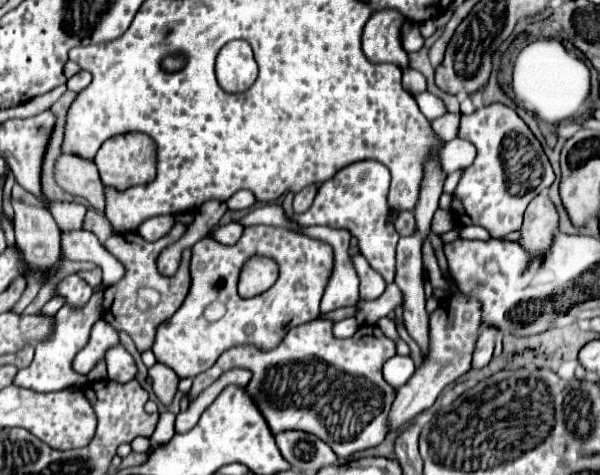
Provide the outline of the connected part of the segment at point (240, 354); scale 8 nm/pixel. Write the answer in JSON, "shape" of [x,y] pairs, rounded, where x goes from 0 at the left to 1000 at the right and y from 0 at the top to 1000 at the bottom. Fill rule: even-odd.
{"shape":[[[540,667],[490,688],[477,701],[473,718],[457,739],[430,739],[427,731],[387,731],[383,739],[370,743],[367,756],[347,781],[323,798],[313,844],[323,844],[333,832],[333,823],[350,815],[373,781],[393,773],[413,777],[420,785],[420,798],[410,811],[410,827],[427,848],[457,916],[470,907],[507,907],[527,916],[553,941],[563,966],[580,966],[593,949],[630,941],[643,920],[643,874],[660,832],[660,823],[647,815],[647,806],[637,794],[637,768],[643,756],[660,747],[660,726],[627,684],[600,684],[600,693],[580,714],[557,709],[553,688],[557,676]]]}

